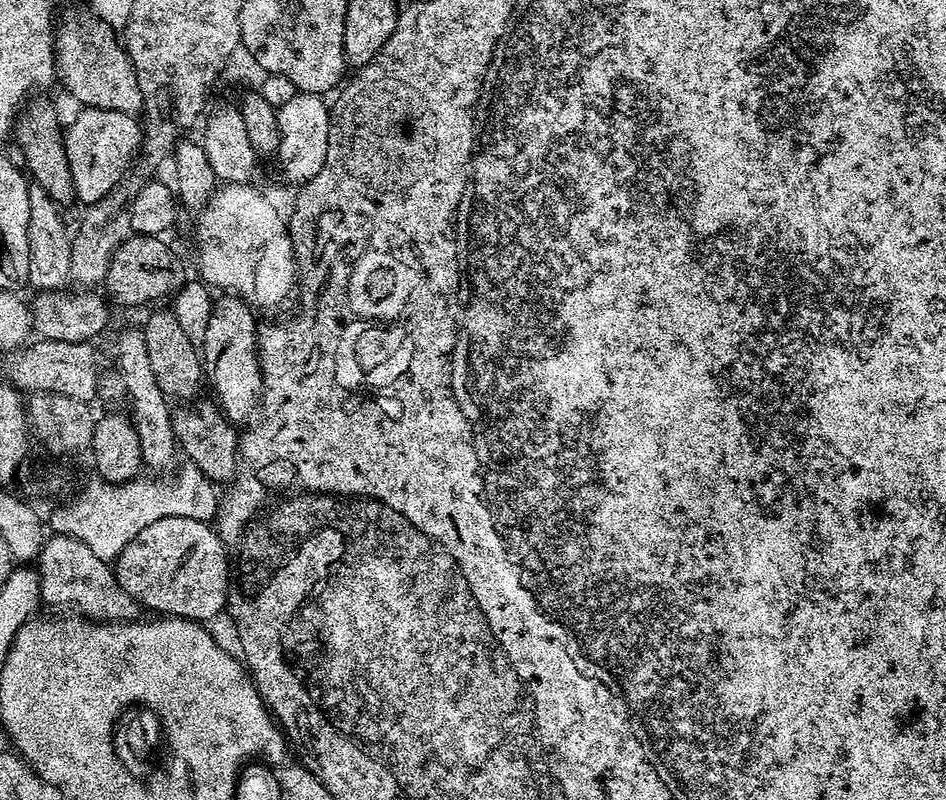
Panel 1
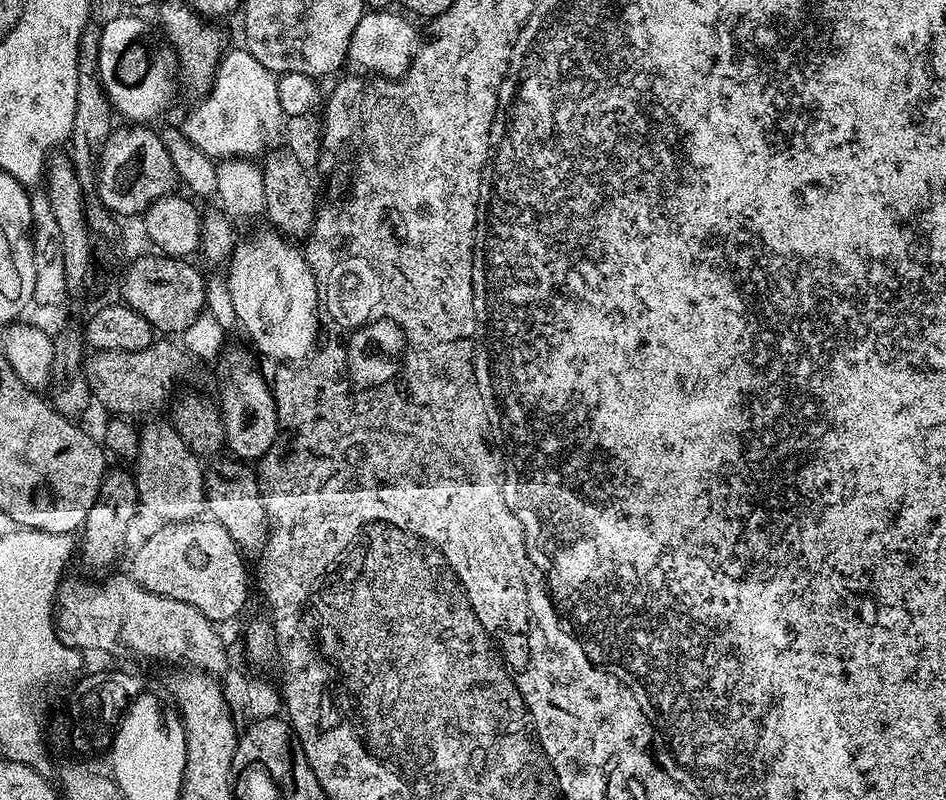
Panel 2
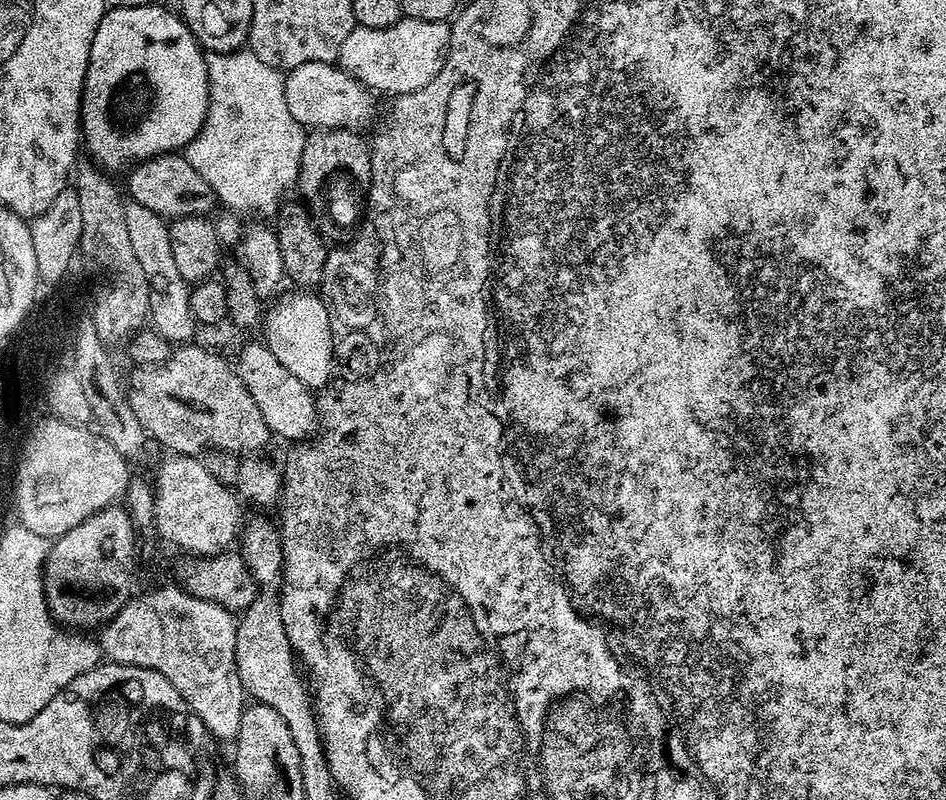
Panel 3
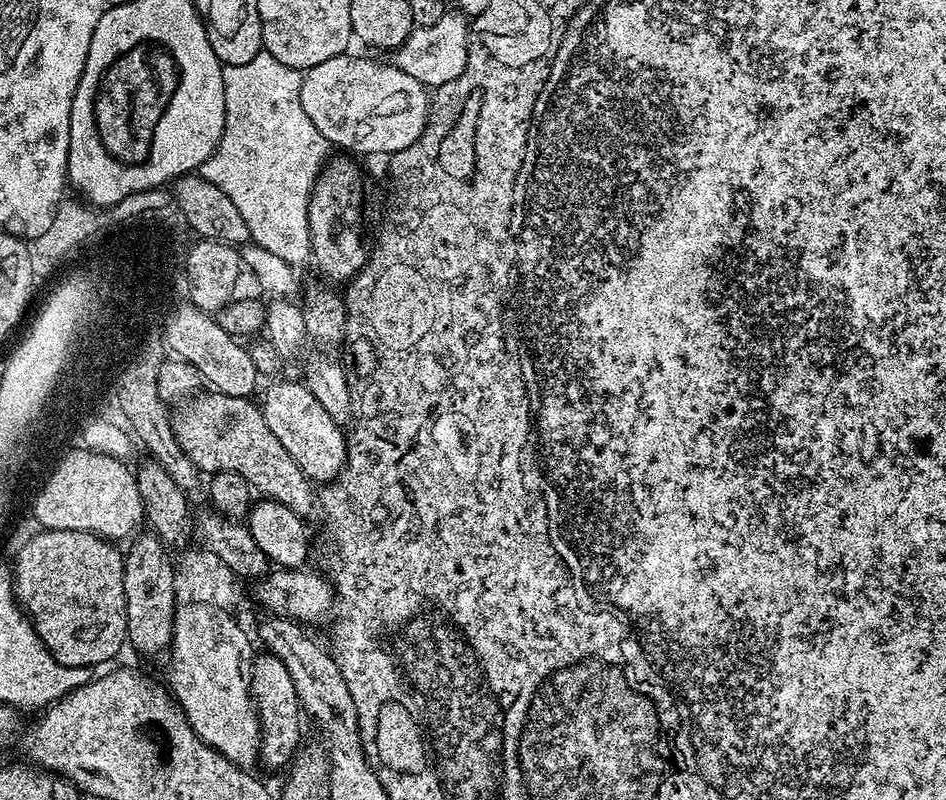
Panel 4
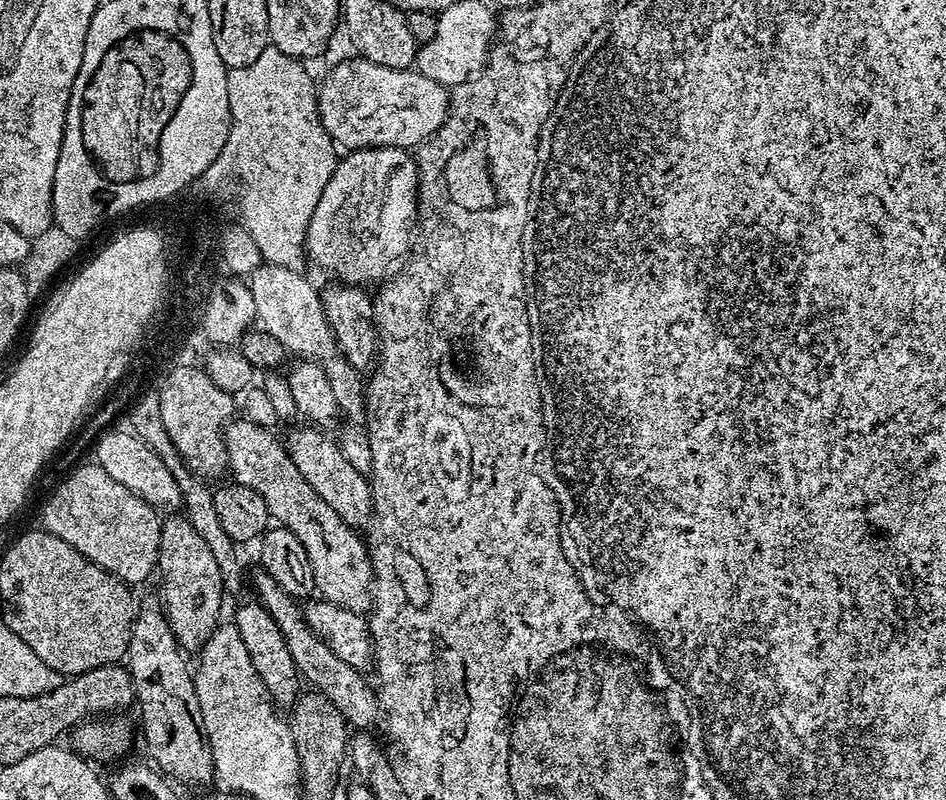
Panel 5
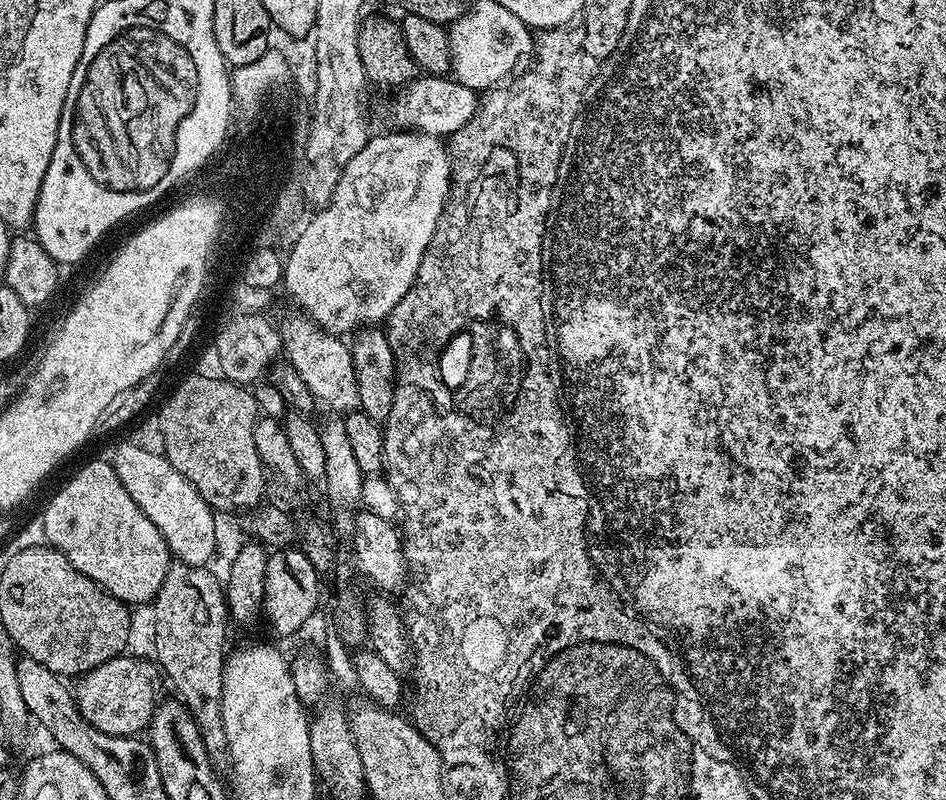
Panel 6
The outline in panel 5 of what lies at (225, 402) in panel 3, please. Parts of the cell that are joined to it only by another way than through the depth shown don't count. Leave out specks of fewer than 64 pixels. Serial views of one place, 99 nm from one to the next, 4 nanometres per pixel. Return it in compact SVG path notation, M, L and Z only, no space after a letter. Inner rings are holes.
M233 418L224 428L231 479L262 494L269 517L302 542L306 558L310 558L310 570L314 570L316 592L323 599L351 612L367 613L374 604L374 585L372 560L361 533L342 522L337 512L314 494L314 486L298 474L298 466L294 466L281 437L279 440L274 433L267 432L252 420L240 419Z

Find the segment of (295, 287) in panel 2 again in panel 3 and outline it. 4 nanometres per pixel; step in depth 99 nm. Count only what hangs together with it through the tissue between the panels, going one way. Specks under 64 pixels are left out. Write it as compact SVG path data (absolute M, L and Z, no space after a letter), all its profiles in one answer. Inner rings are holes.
M308 290L296 293L300 294L288 298L279 297L273 308L265 311L262 318L262 338L274 358L278 359L290 374L310 390L320 390L331 381L335 367L327 303L319 295L316 297Z

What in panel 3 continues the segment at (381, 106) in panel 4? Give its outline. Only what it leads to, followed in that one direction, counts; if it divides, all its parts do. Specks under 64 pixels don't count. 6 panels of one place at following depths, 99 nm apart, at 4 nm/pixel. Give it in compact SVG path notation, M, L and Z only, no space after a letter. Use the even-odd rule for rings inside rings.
M306 62L306 66L287 69L284 84L287 107L305 129L364 130L376 116L377 97L335 63Z

